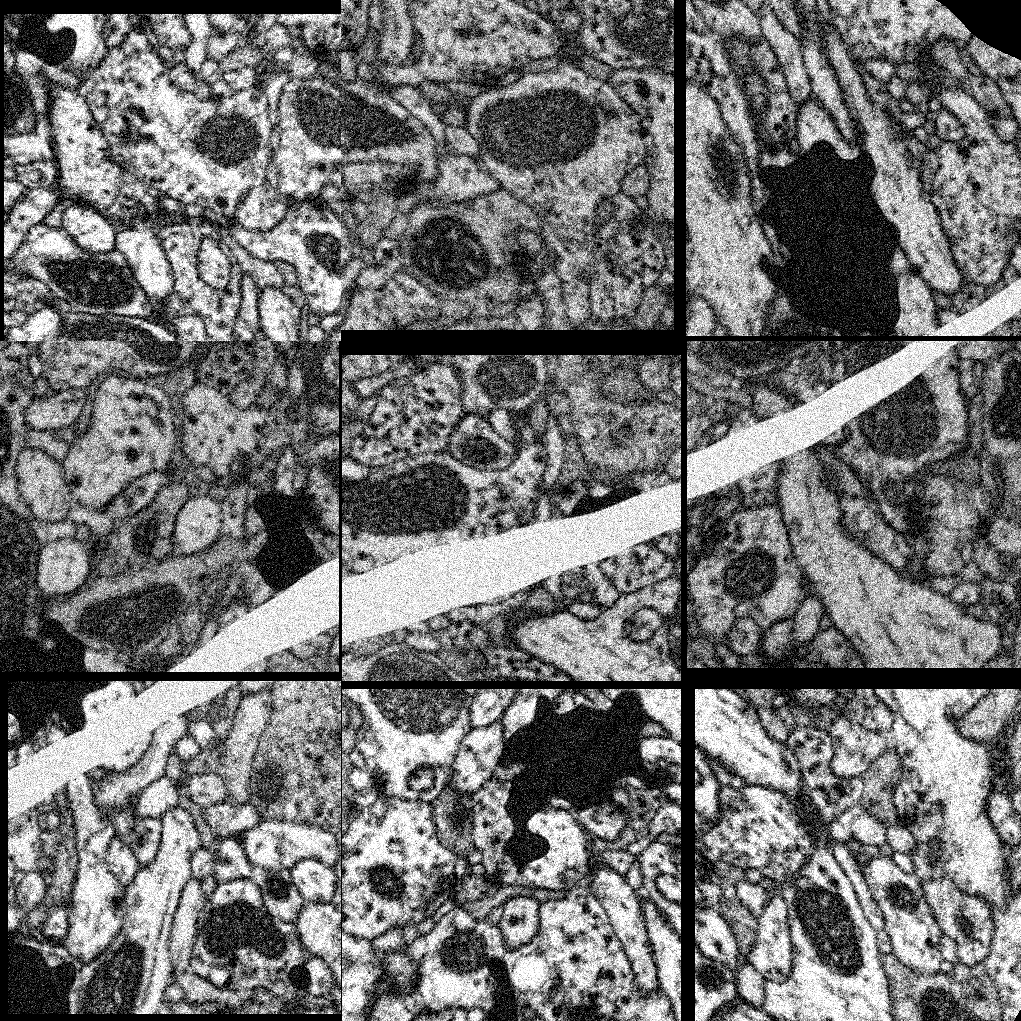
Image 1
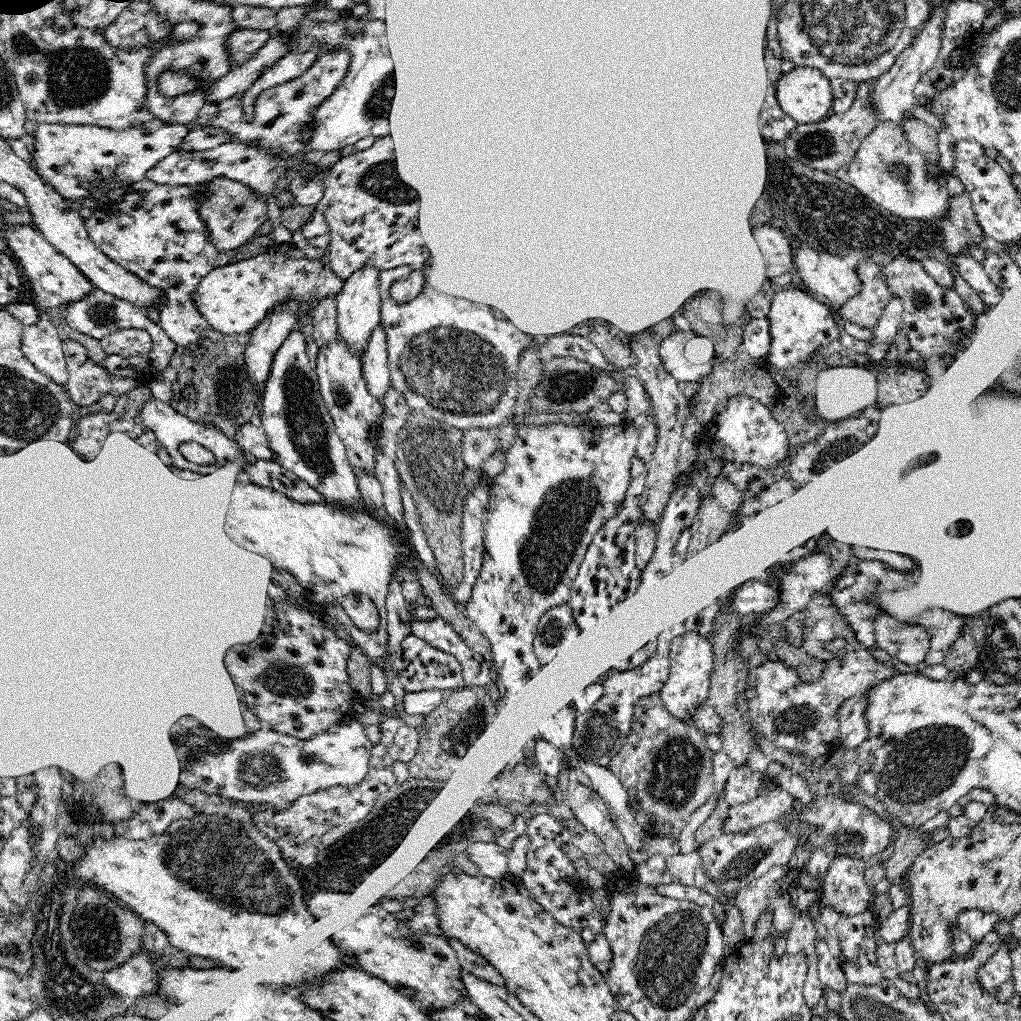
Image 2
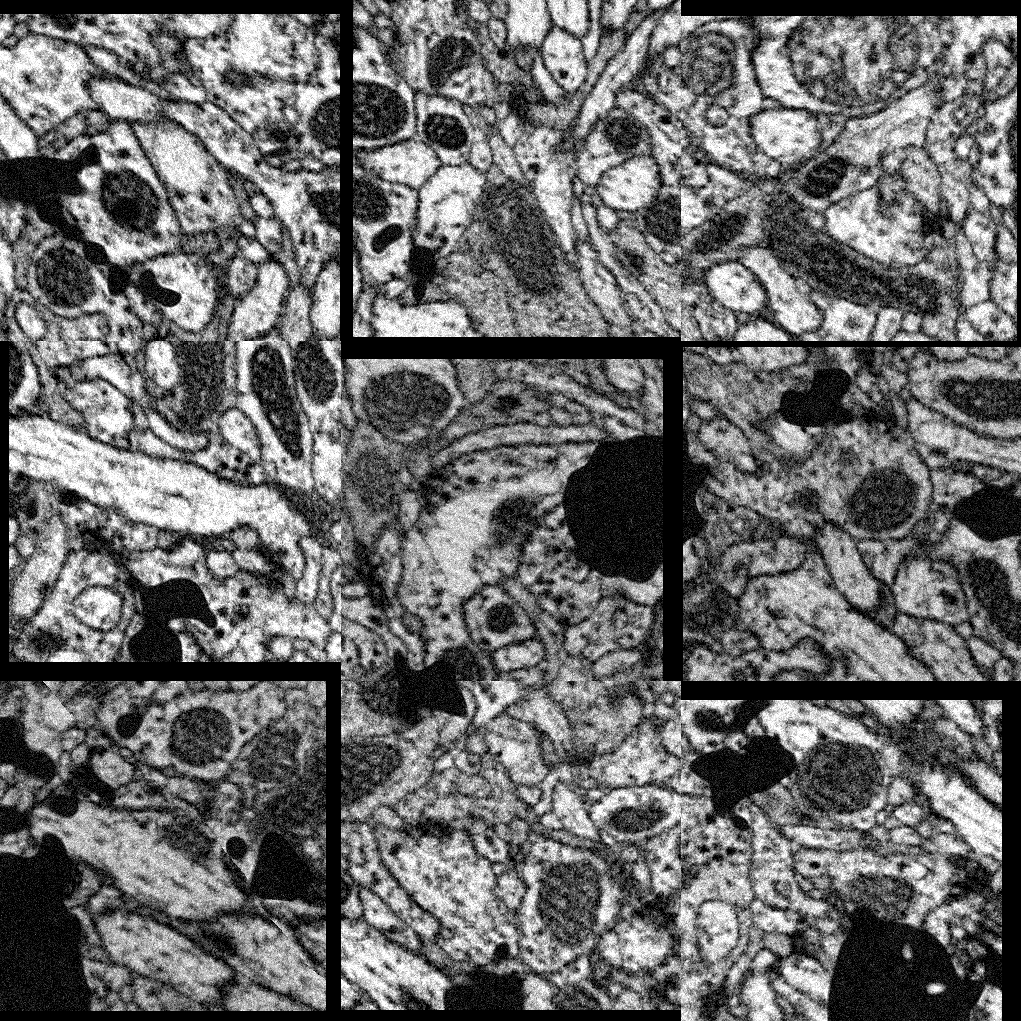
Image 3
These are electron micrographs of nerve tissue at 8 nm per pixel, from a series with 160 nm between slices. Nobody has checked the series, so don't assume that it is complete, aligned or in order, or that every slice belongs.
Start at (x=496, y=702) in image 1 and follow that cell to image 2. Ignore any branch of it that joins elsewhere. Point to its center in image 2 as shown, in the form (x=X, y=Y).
(x=376, y=370)

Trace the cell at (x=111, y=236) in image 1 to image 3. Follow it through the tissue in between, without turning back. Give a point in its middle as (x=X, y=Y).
(x=924, y=590)

